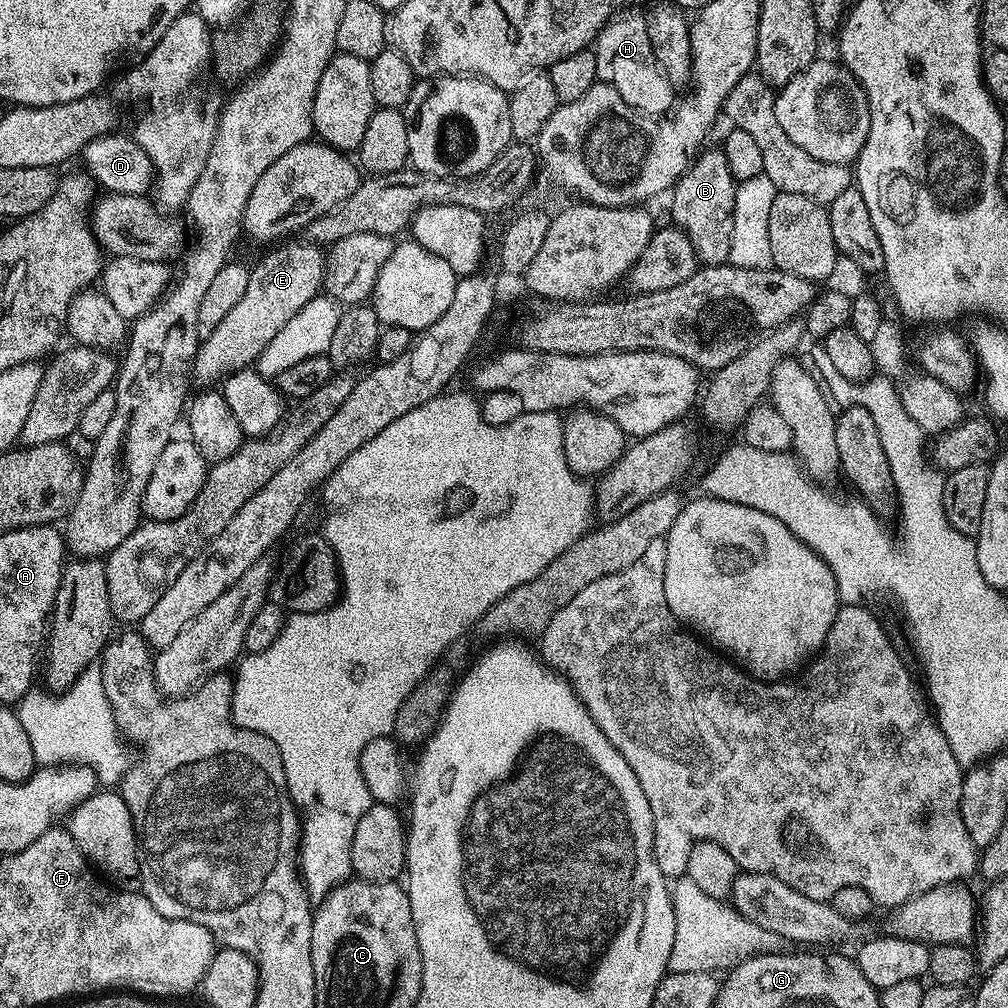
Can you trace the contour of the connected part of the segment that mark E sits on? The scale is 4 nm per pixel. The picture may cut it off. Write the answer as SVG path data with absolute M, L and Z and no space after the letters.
M284 242L257 262L256 268L250 271L250 286L246 286L246 294L222 318L218 330L210 334L210 338L201 340L196 349L196 359L192 361L191 375L201 380L201 385L212 386L223 381L229 372L238 372L241 368L255 365L256 359L270 346L274 334L302 310L314 297L321 295L326 275L326 256L317 245L311 242Z

